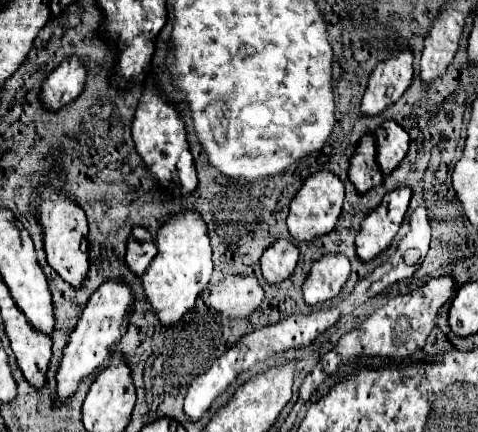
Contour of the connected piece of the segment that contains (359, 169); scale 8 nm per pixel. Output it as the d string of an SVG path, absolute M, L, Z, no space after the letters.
M365 135L359 145L355 155L351 157L351 165L349 165L349 181L355 185L359 195L365 195L367 191L371 191L373 187L383 183L383 173L377 165L375 159L375 139L373 135Z

